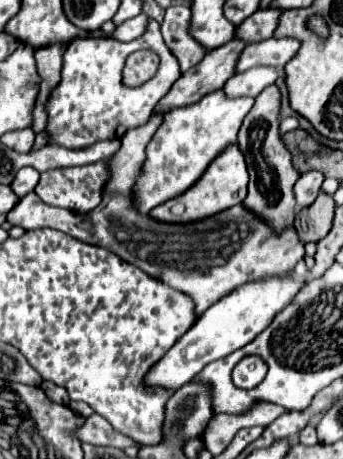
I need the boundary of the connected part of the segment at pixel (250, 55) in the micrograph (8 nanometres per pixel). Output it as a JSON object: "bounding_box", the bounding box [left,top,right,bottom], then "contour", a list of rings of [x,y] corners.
{"bounding_box":[235,38,299,72],"contour":[[[269,38],[259,44],[247,44],[237,60],[235,72],[245,72],[255,66],[271,66],[279,72],[287,64],[287,60],[295,56],[297,50],[299,50],[299,42],[291,38],[279,38],[279,40]]]}

